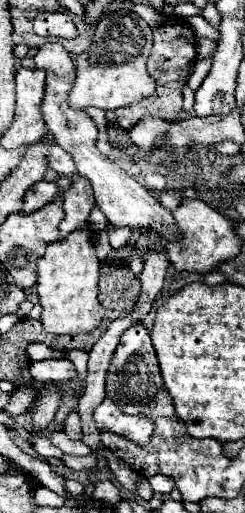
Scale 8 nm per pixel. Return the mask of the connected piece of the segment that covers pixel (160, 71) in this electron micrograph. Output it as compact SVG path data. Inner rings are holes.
M170 20L164 22L162 26L154 28L154 46L148 56L148 74L156 80L156 92L142 102L130 104L128 108L118 108L116 110L116 124L122 128L130 128L144 116L160 116L162 120L180 120L182 114L182 88L188 80L192 62L196 62L196 48L194 48L194 34L188 28L188 22L184 20Z

